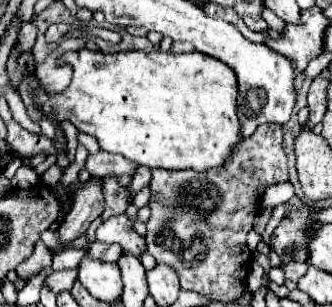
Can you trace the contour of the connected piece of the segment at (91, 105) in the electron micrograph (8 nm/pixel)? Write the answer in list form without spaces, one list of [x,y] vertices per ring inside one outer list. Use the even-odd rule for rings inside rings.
[[[81,48],[77,52],[65,52],[61,54],[59,66],[67,64],[73,68],[73,78],[71,78],[71,84],[63,90],[63,92],[45,92],[41,86],[33,92],[33,100],[35,104],[41,108],[41,112],[45,114],[47,120],[55,120],[55,122],[65,122],[69,120],[79,132],[83,134],[91,134],[97,138],[101,150],[105,152],[115,152],[115,154],[123,154],[125,158],[141,164],[141,166],[149,166],[149,168],[165,168],[165,170],[183,170],[183,168],[191,168],[191,170],[209,170],[213,166],[223,166],[225,158],[231,154],[233,146],[237,142],[241,142],[241,136],[239,136],[239,120],[237,120],[237,78],[233,74],[233,70],[211,58],[211,56],[205,56],[201,52],[189,52],[189,54],[171,54],[171,52],[159,52],[159,50],[153,50],[153,52],[115,52],[115,54],[103,54],[99,50],[87,50],[87,48]]]

